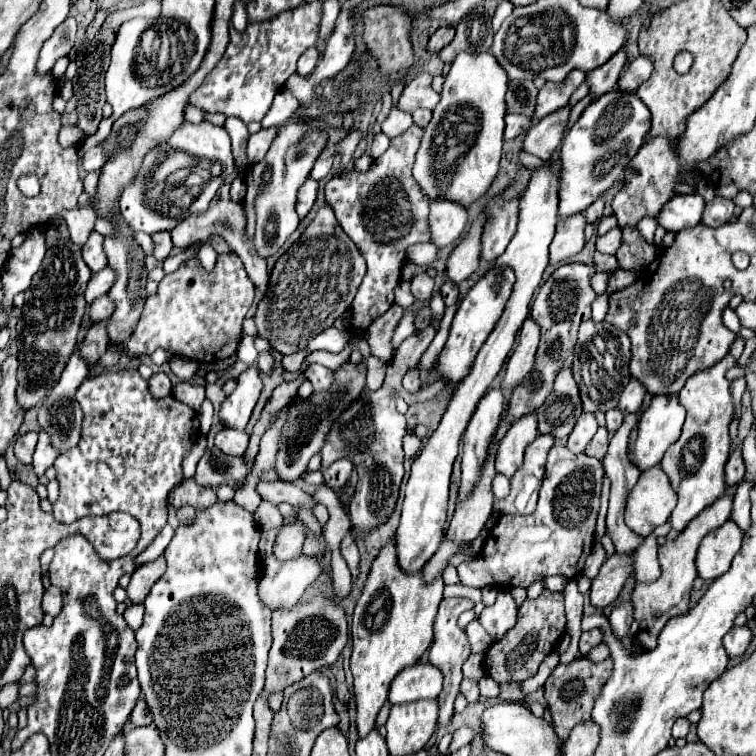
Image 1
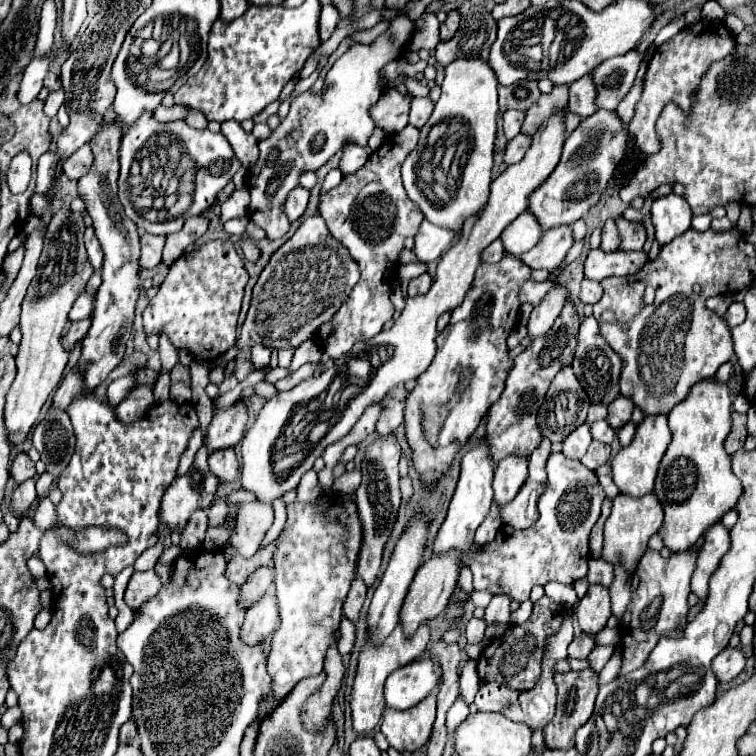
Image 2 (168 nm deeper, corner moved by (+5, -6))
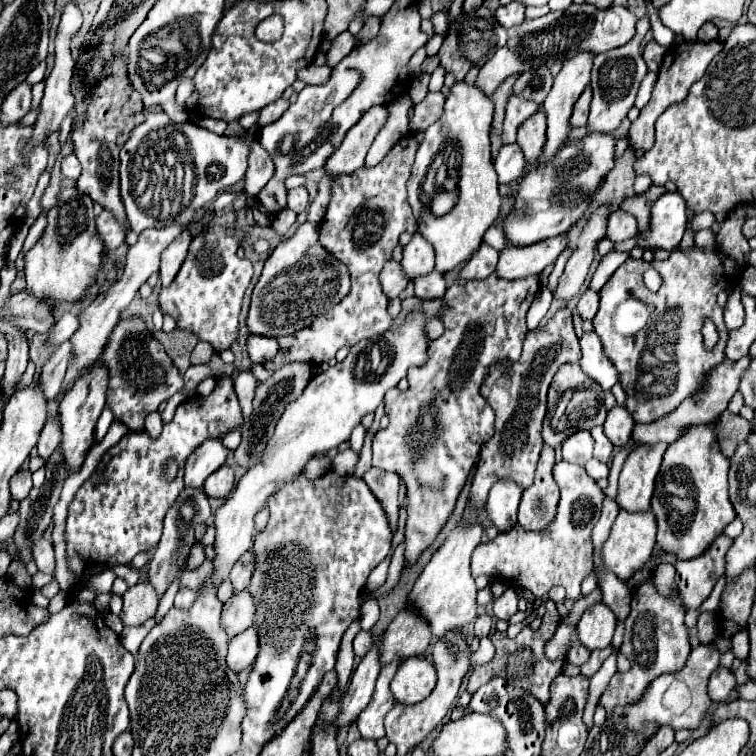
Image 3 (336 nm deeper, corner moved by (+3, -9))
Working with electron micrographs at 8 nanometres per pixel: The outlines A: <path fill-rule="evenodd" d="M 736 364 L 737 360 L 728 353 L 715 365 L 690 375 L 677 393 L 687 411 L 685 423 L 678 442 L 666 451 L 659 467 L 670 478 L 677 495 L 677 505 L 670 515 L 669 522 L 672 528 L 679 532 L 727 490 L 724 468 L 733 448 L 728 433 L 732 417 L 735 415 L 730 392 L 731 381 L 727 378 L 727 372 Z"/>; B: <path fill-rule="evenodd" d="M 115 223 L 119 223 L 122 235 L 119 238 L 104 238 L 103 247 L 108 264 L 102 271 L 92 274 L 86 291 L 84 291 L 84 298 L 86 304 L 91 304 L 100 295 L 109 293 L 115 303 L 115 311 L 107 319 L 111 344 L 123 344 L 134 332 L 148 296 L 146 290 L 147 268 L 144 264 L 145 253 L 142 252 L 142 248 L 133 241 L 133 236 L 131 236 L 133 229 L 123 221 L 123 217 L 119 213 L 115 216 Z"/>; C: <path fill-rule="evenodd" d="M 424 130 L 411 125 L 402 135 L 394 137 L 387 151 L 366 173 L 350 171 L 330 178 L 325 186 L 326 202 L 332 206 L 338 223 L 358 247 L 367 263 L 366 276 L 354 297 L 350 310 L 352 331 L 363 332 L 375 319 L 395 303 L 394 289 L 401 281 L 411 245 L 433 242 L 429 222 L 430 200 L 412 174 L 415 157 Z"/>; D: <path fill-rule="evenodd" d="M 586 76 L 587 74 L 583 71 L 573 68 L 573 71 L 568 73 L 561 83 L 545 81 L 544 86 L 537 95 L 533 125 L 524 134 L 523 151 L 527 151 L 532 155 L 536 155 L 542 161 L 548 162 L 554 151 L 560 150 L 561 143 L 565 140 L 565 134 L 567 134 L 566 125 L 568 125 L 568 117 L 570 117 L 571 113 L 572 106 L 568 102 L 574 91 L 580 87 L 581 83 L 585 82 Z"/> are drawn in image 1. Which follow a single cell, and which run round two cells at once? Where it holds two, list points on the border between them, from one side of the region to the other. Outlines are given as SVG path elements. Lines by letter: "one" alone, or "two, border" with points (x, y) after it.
A: one
B: two, border (108, 264), (116, 272), (116, 277), (109, 288), (109, 292)
C: one
D: two, border (568, 103), (551, 112), (534, 120)

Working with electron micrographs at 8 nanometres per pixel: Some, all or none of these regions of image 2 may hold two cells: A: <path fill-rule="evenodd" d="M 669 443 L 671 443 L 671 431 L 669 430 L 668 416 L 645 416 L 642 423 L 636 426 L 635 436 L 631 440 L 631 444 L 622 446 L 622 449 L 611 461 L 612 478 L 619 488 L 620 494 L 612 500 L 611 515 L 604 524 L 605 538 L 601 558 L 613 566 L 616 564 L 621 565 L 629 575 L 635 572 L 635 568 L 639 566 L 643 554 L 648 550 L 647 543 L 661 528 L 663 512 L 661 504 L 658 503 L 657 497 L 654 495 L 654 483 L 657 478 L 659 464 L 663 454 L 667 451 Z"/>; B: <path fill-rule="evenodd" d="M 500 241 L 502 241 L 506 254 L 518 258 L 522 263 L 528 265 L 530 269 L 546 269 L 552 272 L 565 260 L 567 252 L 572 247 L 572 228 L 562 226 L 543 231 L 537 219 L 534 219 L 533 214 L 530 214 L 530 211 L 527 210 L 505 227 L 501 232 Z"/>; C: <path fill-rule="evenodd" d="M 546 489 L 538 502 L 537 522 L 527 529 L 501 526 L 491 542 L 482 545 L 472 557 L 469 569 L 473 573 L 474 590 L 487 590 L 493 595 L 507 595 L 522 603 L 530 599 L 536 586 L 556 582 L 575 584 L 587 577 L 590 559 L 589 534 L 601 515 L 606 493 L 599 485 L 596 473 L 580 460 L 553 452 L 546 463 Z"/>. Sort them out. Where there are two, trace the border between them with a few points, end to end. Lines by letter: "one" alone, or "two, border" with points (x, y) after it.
A: two, border (653, 492), (639, 497), (620, 494)
B: two, border (544, 231), (533, 246), (517, 257)
C: one

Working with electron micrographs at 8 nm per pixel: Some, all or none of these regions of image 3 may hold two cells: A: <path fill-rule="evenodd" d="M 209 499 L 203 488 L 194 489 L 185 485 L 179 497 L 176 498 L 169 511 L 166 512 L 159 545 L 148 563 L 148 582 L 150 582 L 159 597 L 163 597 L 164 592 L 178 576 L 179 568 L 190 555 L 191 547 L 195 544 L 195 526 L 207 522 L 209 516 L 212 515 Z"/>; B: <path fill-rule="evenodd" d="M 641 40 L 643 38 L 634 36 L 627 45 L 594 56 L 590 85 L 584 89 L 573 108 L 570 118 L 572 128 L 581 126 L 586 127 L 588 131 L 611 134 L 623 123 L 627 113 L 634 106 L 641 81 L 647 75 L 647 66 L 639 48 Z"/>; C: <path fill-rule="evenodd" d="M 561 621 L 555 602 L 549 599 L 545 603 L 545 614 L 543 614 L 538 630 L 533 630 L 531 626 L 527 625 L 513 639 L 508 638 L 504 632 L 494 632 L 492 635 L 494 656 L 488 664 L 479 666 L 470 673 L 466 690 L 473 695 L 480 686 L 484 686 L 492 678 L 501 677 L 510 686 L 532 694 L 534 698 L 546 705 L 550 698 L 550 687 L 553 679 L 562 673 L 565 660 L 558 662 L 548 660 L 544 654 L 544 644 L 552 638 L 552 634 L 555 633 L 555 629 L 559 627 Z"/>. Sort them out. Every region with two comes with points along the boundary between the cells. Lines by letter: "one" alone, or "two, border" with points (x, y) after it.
A: one
B: two, border (590, 84), (591, 100), (586, 126)
C: one

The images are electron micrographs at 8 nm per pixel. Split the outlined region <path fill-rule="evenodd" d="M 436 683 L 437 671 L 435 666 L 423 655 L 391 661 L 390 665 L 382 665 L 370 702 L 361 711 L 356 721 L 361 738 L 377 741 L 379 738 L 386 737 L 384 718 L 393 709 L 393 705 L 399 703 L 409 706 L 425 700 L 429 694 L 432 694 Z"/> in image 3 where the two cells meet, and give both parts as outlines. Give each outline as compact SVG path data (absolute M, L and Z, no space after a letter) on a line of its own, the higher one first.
M421 656L402 659L399 669L390 682L396 703L406 706L425 700L437 683L437 671L433 663Z
M401 660L391 661L390 665L382 665L370 702L361 711L356 721L361 738L377 741L379 738L386 737L384 718L396 704L390 689L390 682L392 682L400 664Z

